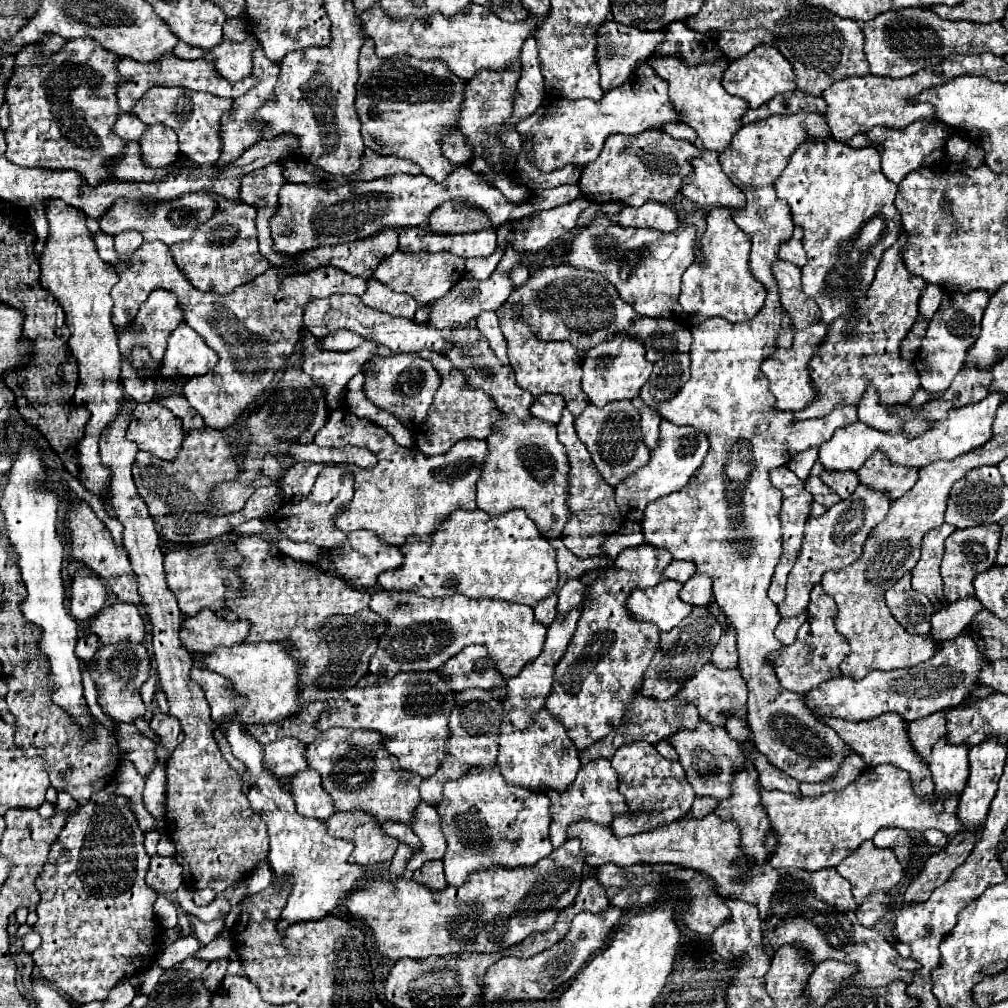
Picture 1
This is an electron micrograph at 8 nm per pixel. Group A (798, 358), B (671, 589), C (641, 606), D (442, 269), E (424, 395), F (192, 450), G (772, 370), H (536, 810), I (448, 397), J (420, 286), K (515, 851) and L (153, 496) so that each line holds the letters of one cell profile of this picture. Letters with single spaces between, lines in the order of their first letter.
A G
B C
D J
E
F L
H K
I

